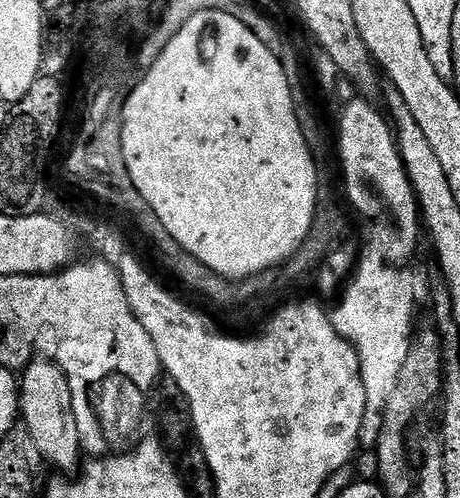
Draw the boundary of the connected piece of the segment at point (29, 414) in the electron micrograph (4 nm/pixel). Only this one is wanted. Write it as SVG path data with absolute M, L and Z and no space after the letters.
M35 359L21 373L19 385L19 412L22 424L27 426L29 435L37 443L44 462L56 465L60 474L71 475L80 468L79 461L79 417L75 414L76 394L69 391L67 376L59 366L46 360Z

